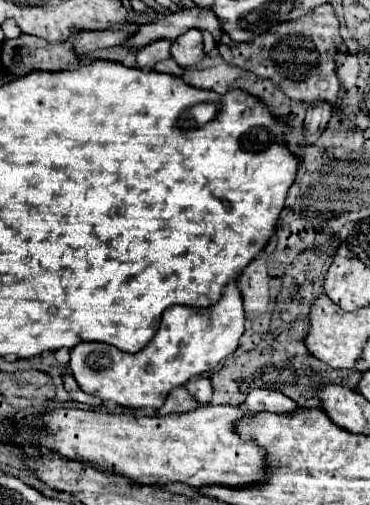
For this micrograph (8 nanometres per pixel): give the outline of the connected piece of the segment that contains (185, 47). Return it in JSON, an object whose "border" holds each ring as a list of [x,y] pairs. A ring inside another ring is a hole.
{"border":[[[196,28],[186,30],[182,36],[178,36],[172,42],[172,58],[180,66],[194,66],[204,58],[204,42],[202,42],[202,32]]]}

